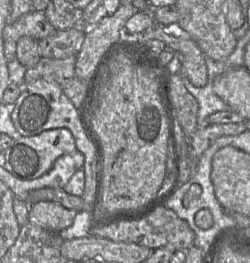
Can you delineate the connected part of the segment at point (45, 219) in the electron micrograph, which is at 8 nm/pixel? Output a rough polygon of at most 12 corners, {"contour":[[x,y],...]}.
{"contour":[[40,201],[29,205],[29,222],[59,232],[79,211]]}

